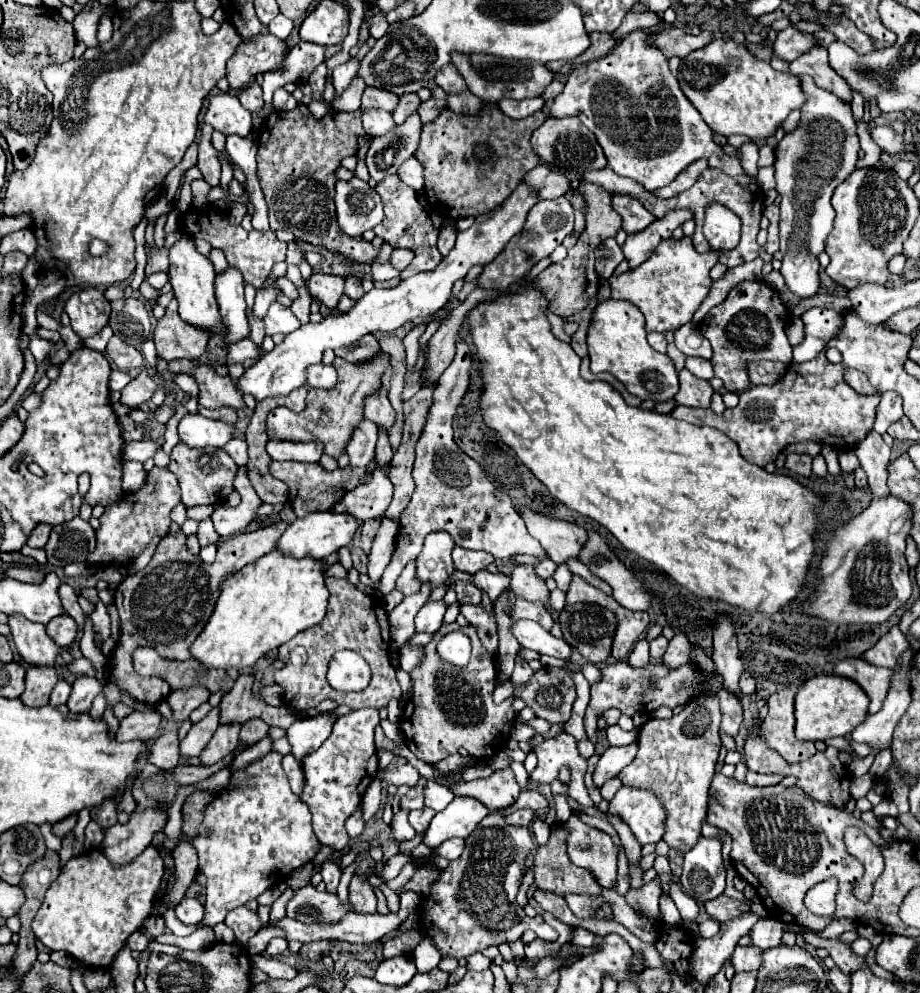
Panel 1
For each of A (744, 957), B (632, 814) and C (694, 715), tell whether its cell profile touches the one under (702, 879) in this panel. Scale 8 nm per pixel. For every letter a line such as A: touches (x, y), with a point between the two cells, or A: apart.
A: apart
B: apart
C: touches (693, 846)

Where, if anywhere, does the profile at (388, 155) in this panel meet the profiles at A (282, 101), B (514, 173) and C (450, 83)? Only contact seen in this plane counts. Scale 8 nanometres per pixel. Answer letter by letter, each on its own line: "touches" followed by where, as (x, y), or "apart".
A: apart
B: touches (419, 141)
C: apart

